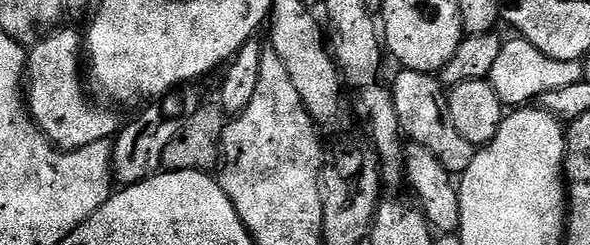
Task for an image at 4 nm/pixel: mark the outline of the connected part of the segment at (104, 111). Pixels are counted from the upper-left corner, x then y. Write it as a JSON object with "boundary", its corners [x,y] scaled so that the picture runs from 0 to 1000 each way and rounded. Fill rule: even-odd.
{"boundary":[[[107,110],[61,163],[46,212],[44,424],[56,498],[68,522],[76,563],[100,616],[122,616],[175,567],[188,571],[202,539],[207,482],[203,486],[202,461],[197,457],[202,449],[183,429],[171,429],[153,384],[144,310],[142,322],[136,310],[136,257],[139,273],[137,131],[129,131],[122,110]]]}

